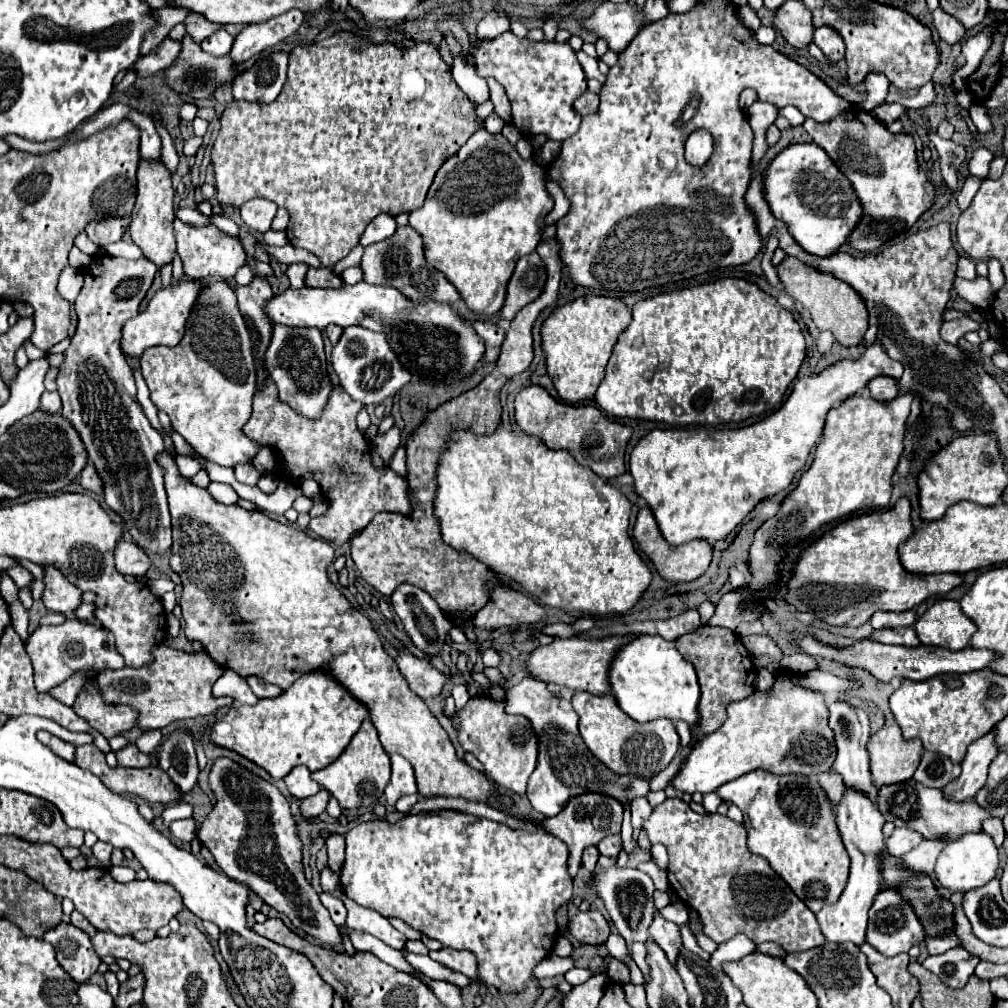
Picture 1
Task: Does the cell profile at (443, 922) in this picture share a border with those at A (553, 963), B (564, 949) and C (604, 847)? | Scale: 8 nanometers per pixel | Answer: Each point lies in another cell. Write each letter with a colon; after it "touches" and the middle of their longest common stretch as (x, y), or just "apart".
A: touches (538, 963)
B: touches (554, 942)
C: apart

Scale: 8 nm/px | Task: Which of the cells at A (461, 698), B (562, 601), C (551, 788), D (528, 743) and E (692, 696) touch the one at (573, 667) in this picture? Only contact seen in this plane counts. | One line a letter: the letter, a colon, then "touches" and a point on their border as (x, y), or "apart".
A: apart
B: apart
C: touches (536, 679)
D: apart
E: touches (610, 663)

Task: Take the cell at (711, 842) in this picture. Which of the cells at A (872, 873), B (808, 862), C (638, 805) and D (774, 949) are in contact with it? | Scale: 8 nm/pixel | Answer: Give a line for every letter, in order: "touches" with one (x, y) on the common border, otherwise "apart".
A: touches (820, 928)
B: touches (776, 872)
C: touches (648, 818)
D: touches (775, 942)

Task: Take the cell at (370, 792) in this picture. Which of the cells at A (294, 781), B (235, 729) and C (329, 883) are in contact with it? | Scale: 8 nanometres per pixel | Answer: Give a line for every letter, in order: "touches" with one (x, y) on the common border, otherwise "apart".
A: touches (315, 781)
B: touches (344, 748)
C: apart

